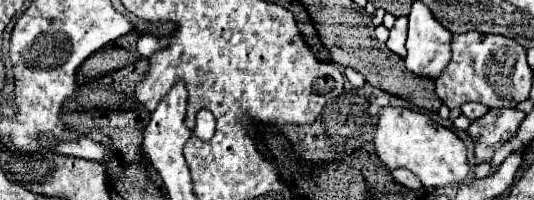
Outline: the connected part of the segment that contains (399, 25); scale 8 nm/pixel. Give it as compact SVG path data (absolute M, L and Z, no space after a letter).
M406 16L396 18L394 26L390 28L390 38L388 38L388 42L386 42L386 46L388 46L394 54L398 54L398 56L402 56L402 58L404 58L404 54L406 54L406 46L404 46L404 42L406 42L406 28L408 28L408 18L406 18Z

